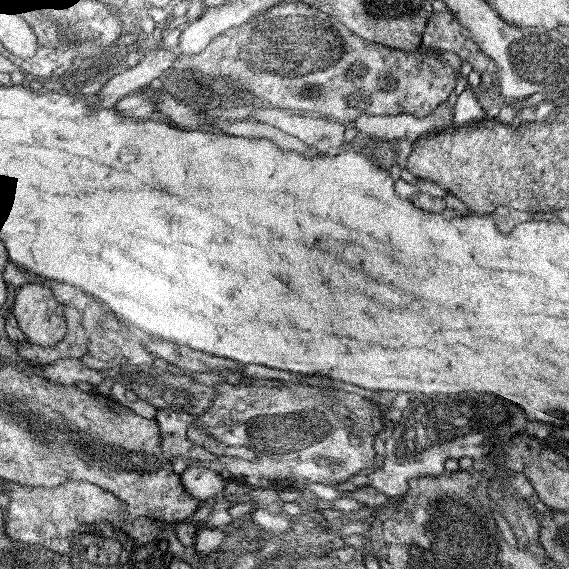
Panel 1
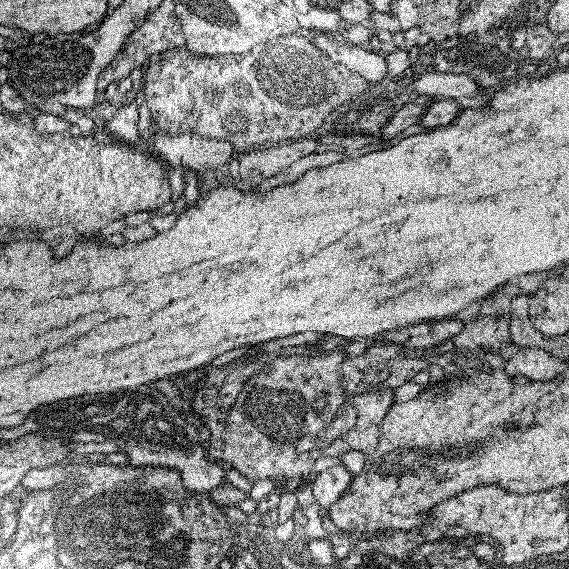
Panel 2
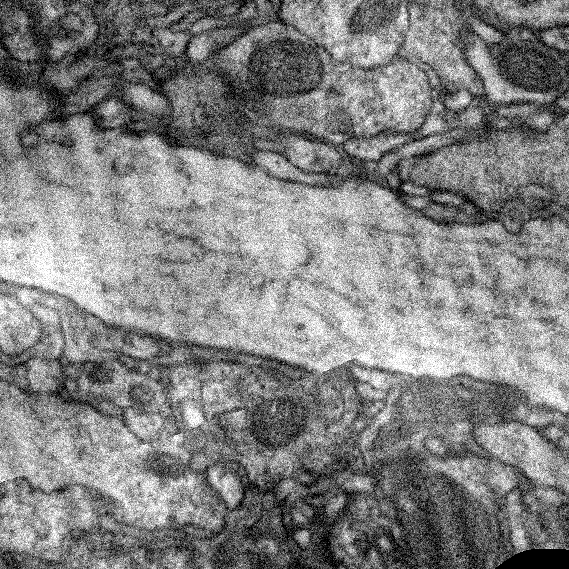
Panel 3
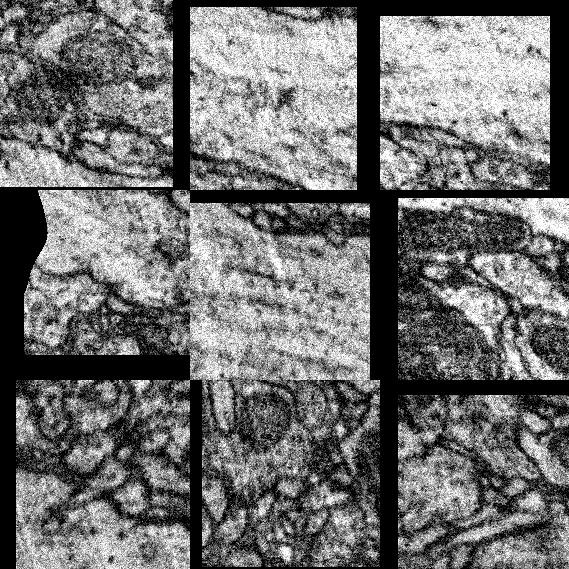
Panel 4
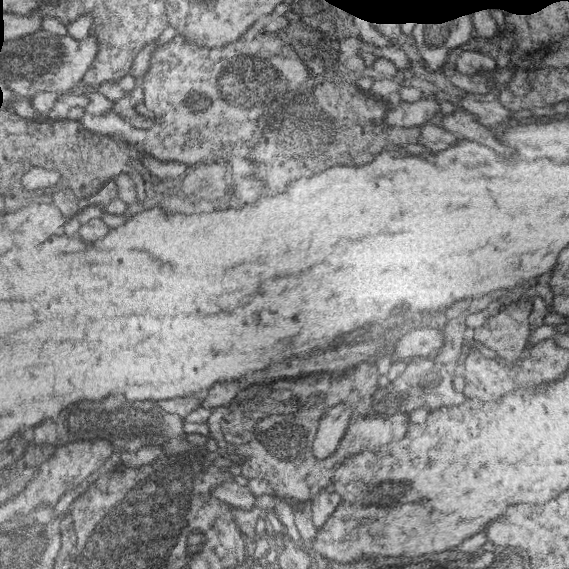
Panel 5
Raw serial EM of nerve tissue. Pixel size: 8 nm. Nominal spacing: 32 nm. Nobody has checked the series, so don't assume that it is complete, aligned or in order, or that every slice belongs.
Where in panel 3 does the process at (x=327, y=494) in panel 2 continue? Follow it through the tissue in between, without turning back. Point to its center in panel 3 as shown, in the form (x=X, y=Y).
(x=227, y=484)

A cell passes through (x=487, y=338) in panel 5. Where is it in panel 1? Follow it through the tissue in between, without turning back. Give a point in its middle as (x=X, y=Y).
(x=42, y=316)

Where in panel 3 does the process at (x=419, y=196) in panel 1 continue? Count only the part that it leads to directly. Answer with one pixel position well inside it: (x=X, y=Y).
(x=439, y=212)

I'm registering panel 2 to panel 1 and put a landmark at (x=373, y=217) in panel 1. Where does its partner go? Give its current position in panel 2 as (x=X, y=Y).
(x=192, y=250)

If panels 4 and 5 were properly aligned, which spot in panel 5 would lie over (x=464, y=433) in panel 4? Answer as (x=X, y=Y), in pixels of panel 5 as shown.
(x=151, y=28)

